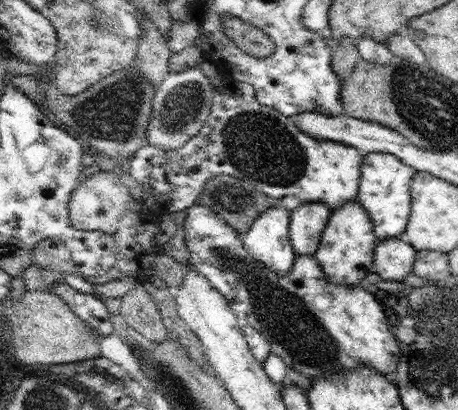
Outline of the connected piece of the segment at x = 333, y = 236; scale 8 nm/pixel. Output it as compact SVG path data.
M358 199L331 210L327 228L322 232L314 257L322 266L325 278L336 285L360 285L365 275L374 271L374 248L377 244L372 220Z

